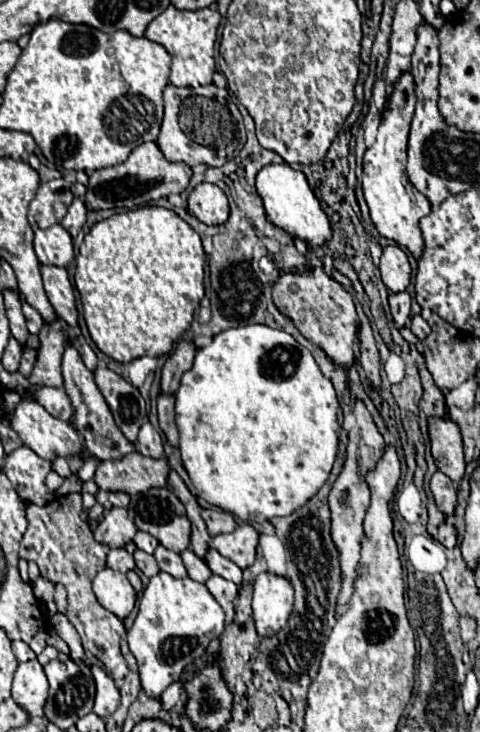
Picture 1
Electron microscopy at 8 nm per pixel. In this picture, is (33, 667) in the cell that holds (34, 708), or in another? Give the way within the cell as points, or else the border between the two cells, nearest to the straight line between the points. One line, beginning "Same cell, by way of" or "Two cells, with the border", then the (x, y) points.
Same cell, by way of (39, 686)

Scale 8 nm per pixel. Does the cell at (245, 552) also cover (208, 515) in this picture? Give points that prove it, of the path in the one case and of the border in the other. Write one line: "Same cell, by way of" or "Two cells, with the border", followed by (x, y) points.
Two cells, with the border (212, 539), (215, 536), (218, 536), (219, 534), (228, 534), (234, 532), (235, 528), (239, 525), (239, 522)

